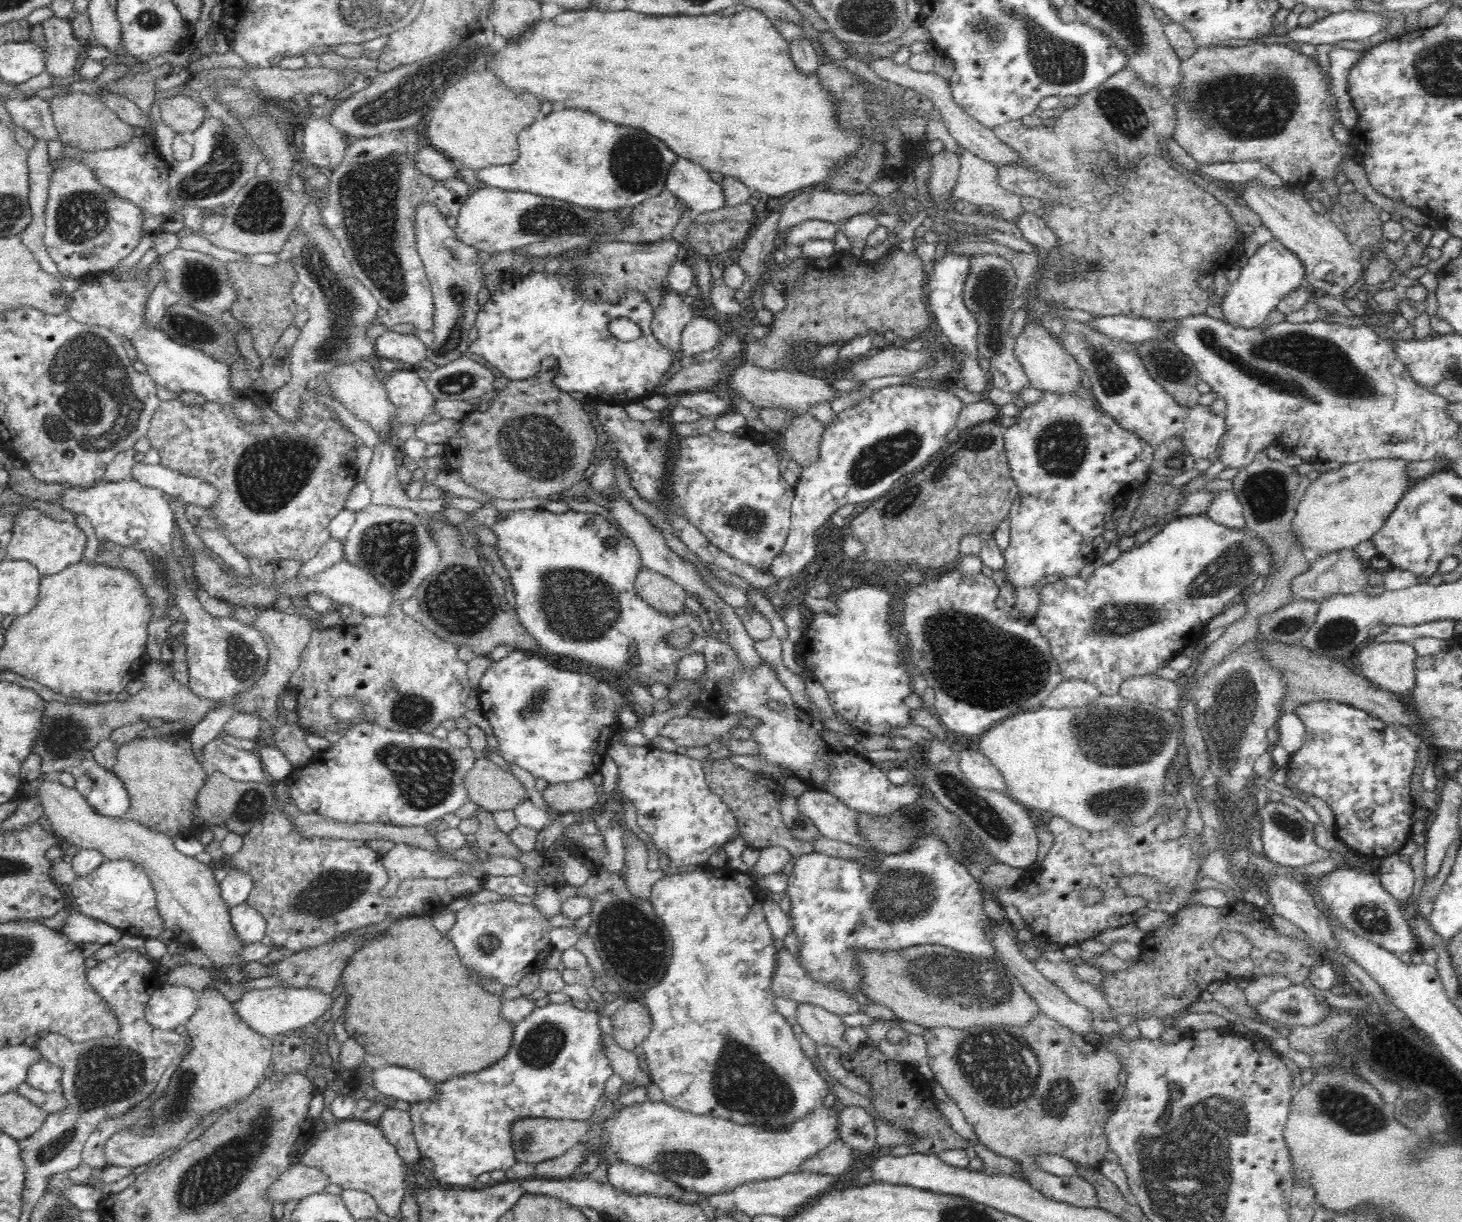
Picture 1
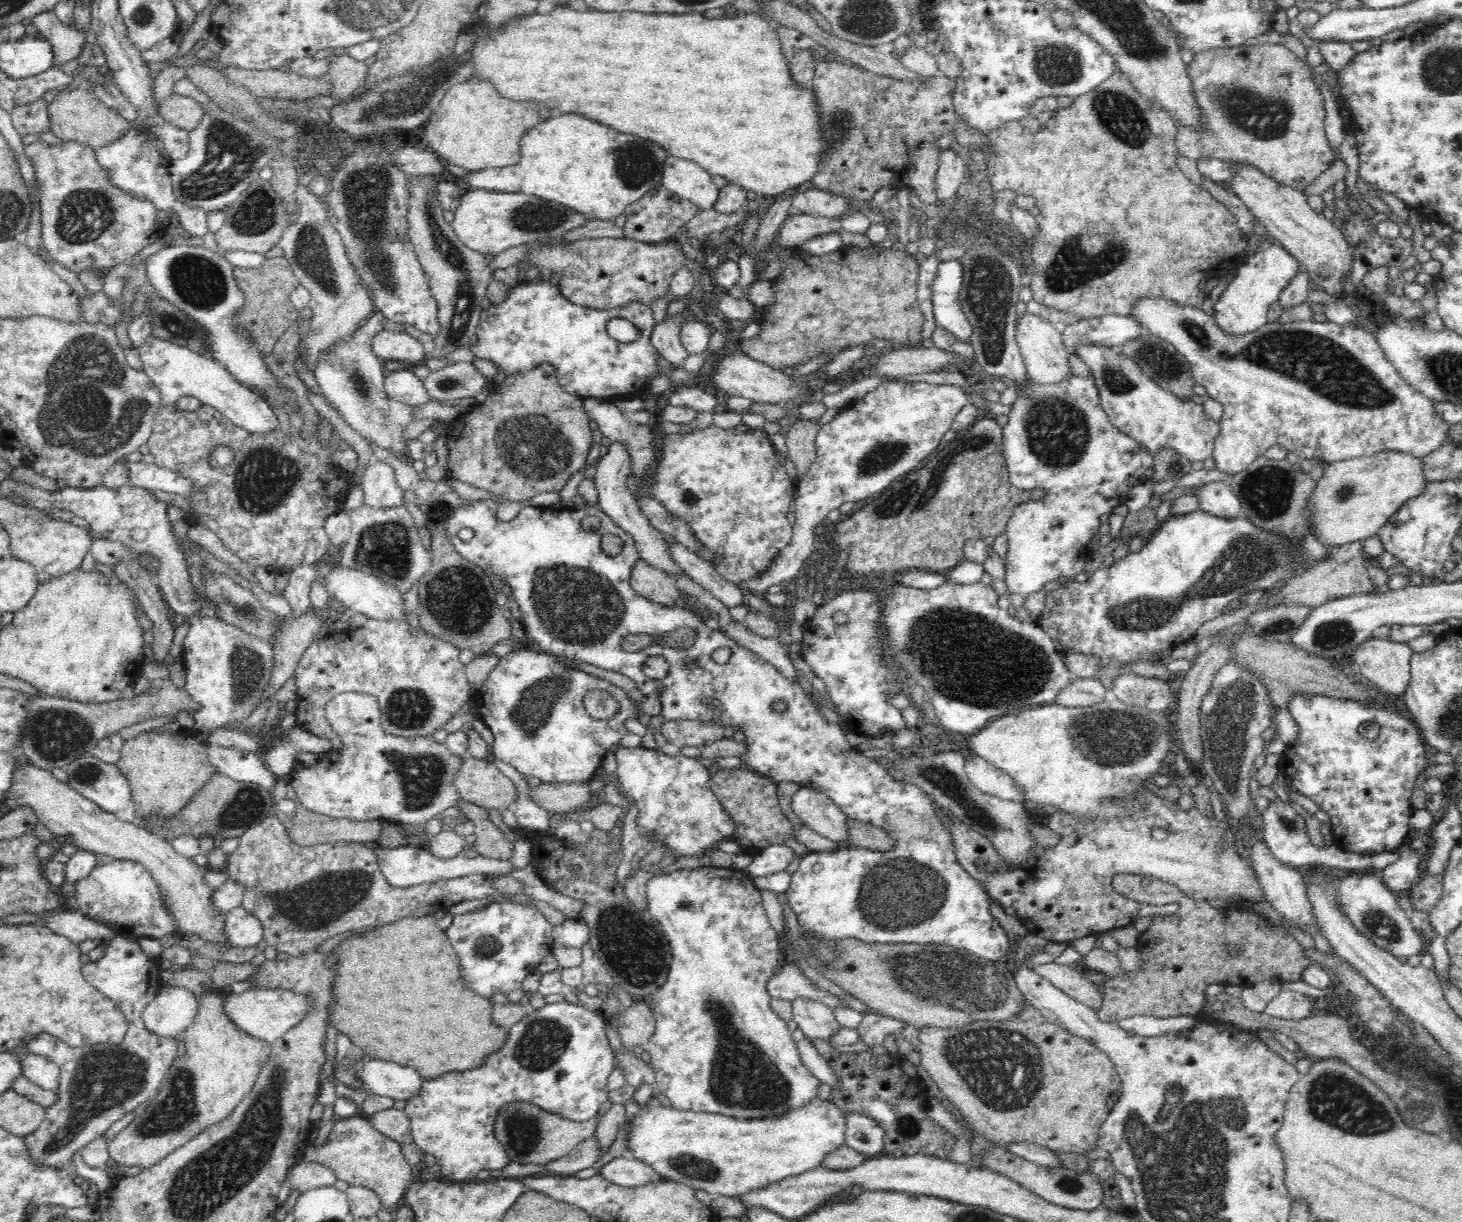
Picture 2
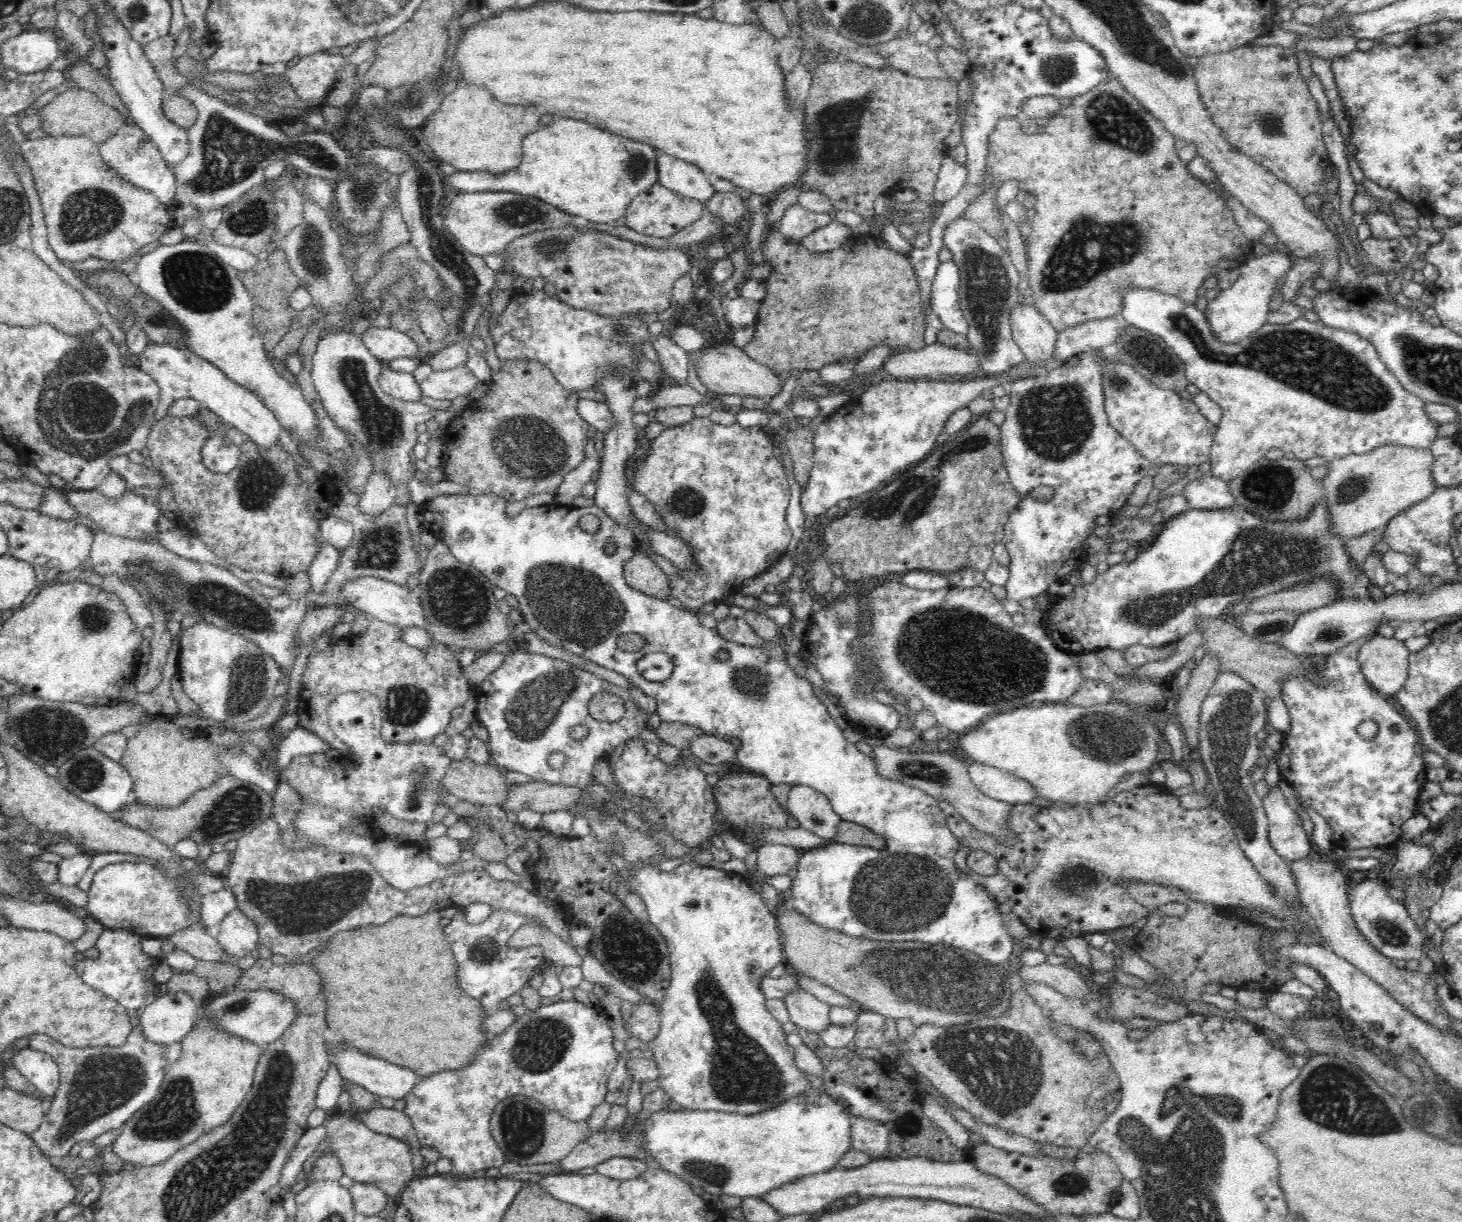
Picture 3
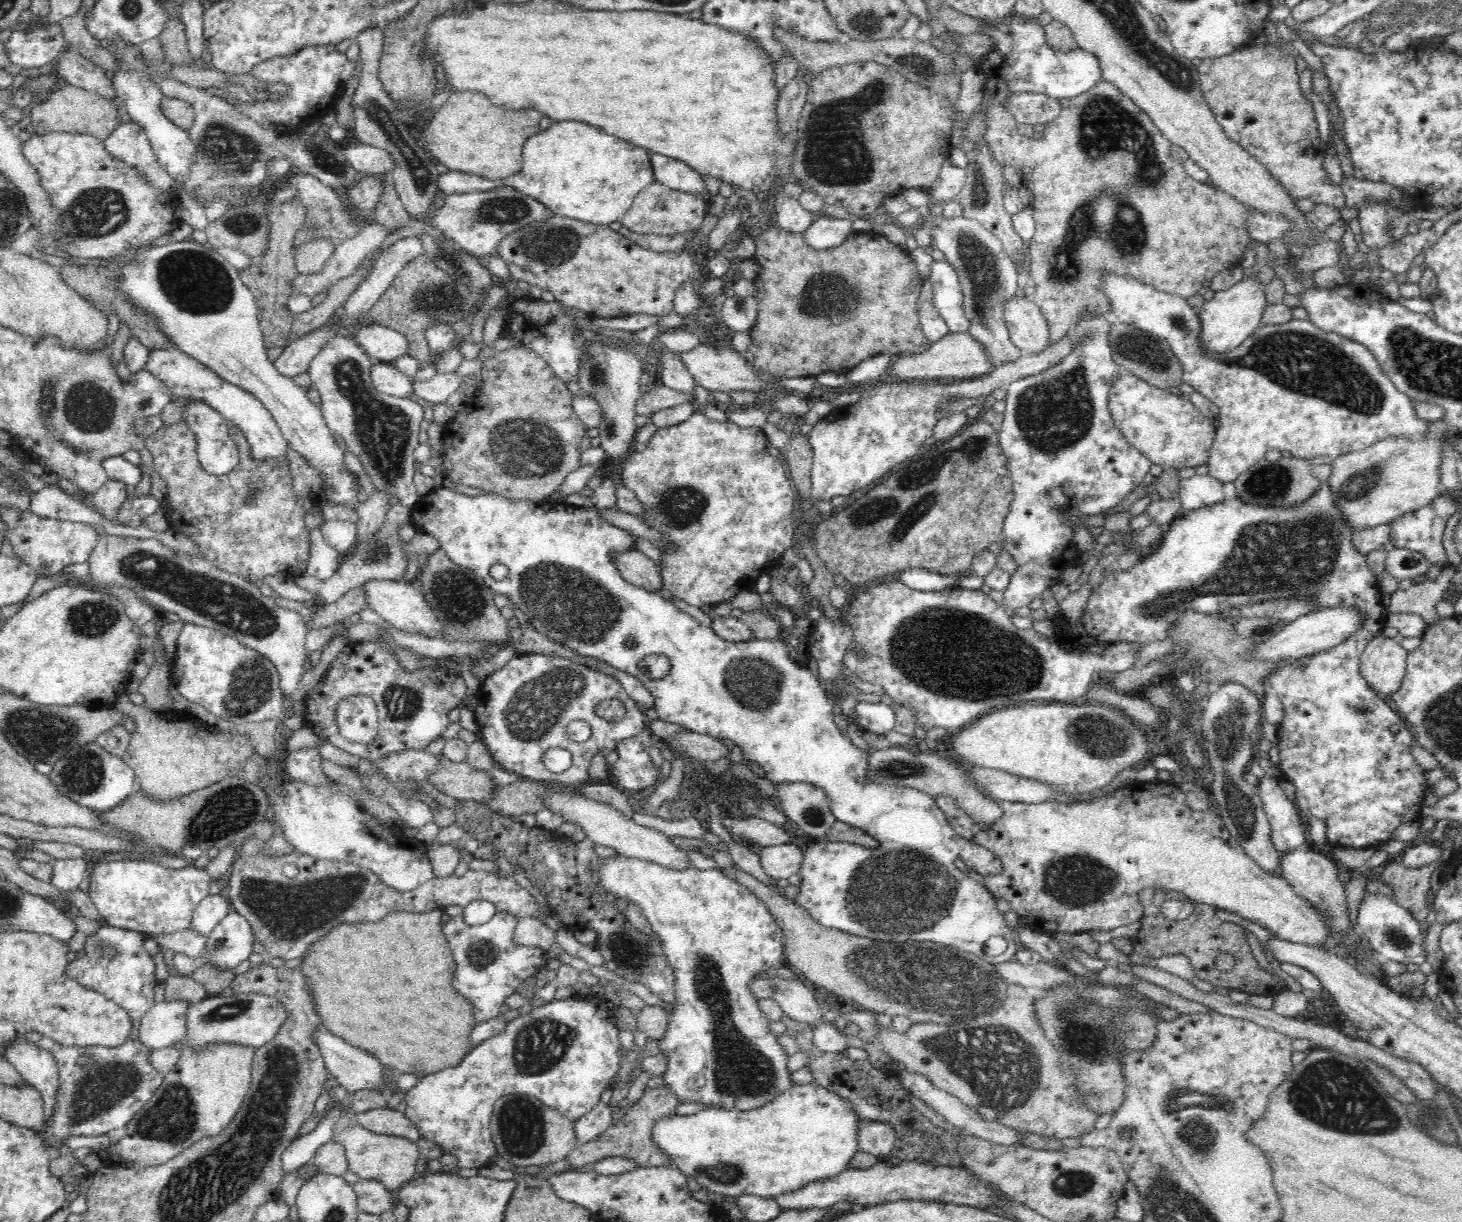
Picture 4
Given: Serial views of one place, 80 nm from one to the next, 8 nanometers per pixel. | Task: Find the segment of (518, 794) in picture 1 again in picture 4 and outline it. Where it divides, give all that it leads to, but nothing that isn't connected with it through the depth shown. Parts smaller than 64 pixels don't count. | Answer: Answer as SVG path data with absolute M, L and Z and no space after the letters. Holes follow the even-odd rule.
M442 758L442 768L430 776L428 782L460 801L486 803L494 798L497 790L491 770L476 769L467 759L453 761Z

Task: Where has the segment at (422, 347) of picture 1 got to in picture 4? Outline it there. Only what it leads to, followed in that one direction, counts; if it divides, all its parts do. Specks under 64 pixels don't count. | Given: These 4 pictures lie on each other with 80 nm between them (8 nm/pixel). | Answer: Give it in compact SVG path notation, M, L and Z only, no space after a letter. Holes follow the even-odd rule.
M382 324L359 327L351 333L375 362L394 363L395 359L410 352L410 341L406 336Z

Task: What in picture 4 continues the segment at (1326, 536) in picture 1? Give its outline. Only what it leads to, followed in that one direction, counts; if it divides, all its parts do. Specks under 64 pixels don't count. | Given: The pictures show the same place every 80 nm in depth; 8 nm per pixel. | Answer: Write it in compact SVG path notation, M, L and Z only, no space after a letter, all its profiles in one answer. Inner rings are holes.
M1426 438L1422 441L1404 441L1404 439L1385 439L1361 452L1340 456L1331 462L1332 475L1328 487L1332 491L1337 510L1345 524L1353 530L1374 528L1382 524L1390 524L1397 516L1412 512L1422 505L1428 504L1439 496L1440 486L1440 446L1441 440Z

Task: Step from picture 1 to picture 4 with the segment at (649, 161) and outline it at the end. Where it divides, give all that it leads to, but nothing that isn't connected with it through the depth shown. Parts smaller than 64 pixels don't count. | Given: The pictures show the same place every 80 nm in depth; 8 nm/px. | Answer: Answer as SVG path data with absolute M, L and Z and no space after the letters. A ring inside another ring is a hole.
M564 120L554 122L548 130L526 140L523 144L523 163L518 172L490 179L478 173L444 169L438 176L438 185L443 196L512 188L539 200L558 216L614 227L628 212L636 195L657 181L650 160L651 153L642 145L604 134L590 124Z

